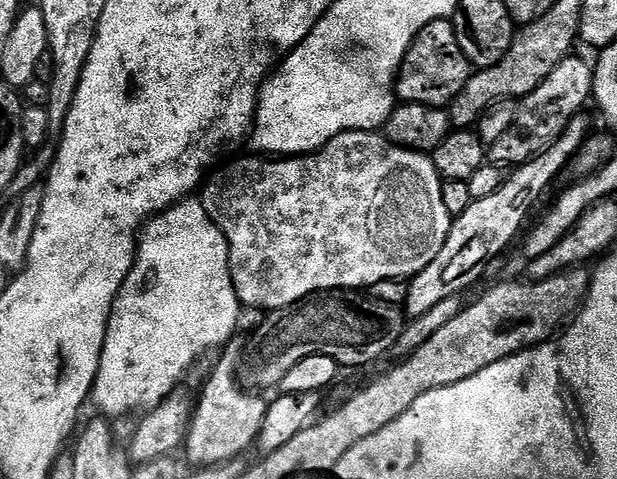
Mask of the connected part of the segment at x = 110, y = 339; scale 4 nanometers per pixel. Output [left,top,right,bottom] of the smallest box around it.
[90,198,242,418]

